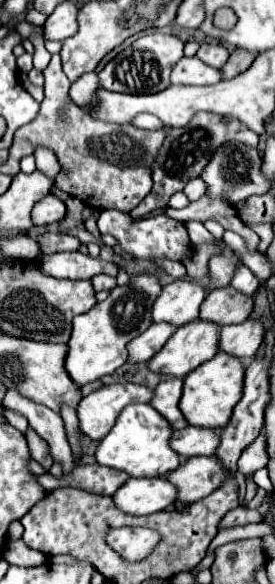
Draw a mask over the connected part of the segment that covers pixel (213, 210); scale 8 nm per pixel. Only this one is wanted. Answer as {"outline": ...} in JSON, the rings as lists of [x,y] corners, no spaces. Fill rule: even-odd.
{"outline":[[[204,193],[198,201],[192,201],[190,205],[186,205],[184,209],[166,209],[166,215],[172,219],[180,219],[182,223],[188,221],[206,221],[206,219],[214,219],[218,221],[224,229],[236,231],[238,235],[242,235],[248,243],[248,247],[256,249],[256,233],[250,231],[240,217],[236,215],[234,205],[230,205],[226,199],[220,197],[210,197],[208,193]]]}

